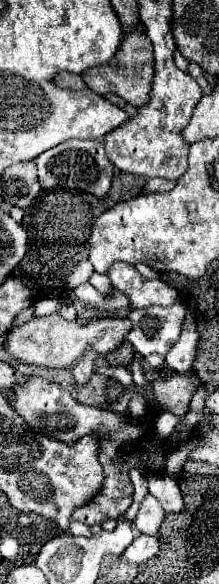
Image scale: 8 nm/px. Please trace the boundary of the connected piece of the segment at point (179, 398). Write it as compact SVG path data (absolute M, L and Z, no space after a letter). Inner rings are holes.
M173 375L165 381L153 381L151 387L159 403L163 403L171 413L183 417L187 413L191 397L195 395L195 383L199 383L195 375L191 379L183 379L183 375Z

